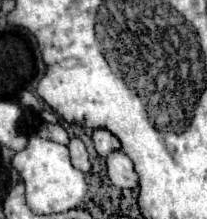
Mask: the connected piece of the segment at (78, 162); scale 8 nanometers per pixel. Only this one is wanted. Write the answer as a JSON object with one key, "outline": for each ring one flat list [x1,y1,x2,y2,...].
{"outline":[[72,138,70,144,68,144,68,148,70,148,72,164,76,168,80,168,82,172,90,172,92,164,90,164,90,158,88,158,88,152,86,152,86,146,82,144,82,140,80,138]]}

